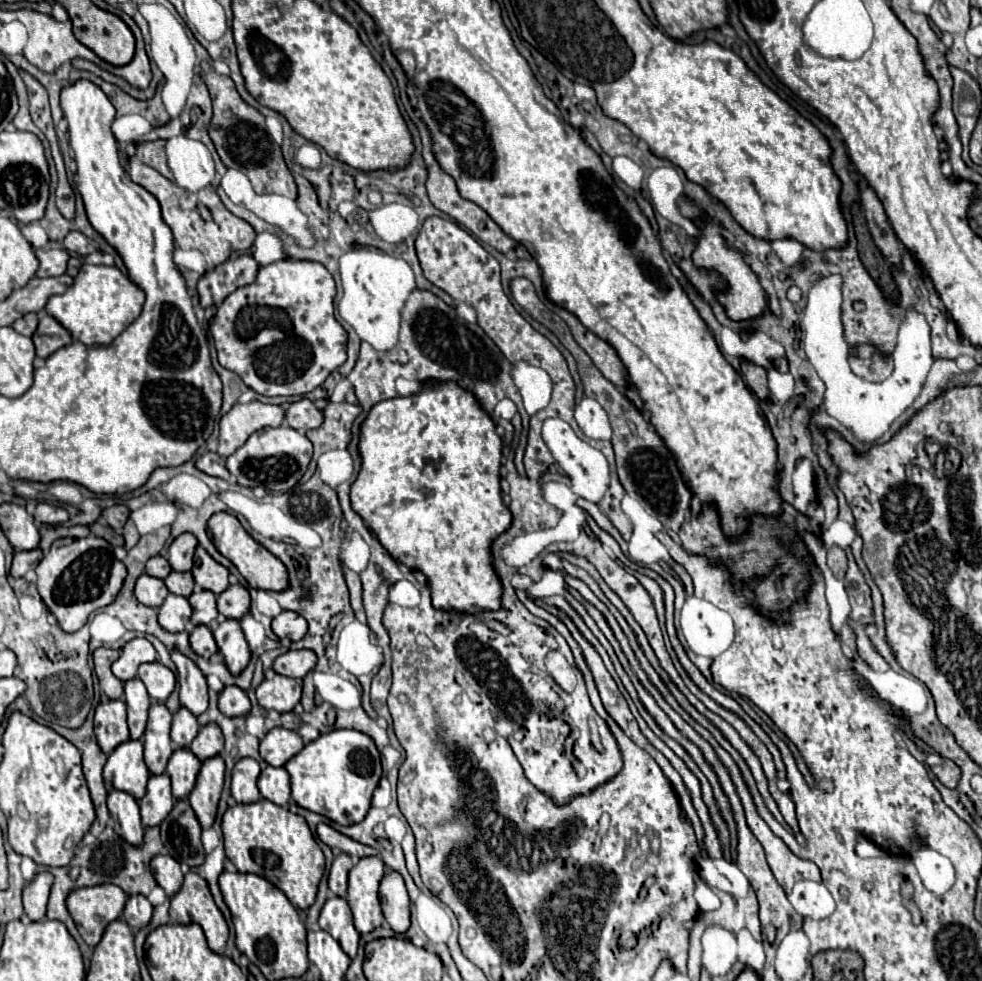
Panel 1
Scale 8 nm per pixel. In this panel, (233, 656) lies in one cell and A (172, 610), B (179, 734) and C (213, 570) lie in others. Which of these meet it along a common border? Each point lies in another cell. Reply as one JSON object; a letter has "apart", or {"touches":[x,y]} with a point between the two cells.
{"A":"apart","B":"apart","C":"apart"}

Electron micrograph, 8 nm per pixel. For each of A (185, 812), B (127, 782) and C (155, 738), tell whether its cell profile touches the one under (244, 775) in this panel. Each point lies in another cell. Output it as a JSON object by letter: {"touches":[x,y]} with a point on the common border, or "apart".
{"A":"apart","B":"apart","C":"apart"}

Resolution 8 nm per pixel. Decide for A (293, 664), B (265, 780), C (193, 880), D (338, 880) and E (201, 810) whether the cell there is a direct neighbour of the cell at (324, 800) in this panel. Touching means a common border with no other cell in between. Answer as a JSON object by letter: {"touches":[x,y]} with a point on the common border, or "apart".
{"A":"apart","B":{"touches":[289,780]},"C":"apart","D":"apart","E":"apart"}

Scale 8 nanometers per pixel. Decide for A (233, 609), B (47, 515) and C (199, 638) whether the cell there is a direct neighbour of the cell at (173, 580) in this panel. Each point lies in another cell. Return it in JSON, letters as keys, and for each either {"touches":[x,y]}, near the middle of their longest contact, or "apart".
{"A":"apart","B":"apart","C":"apart"}

